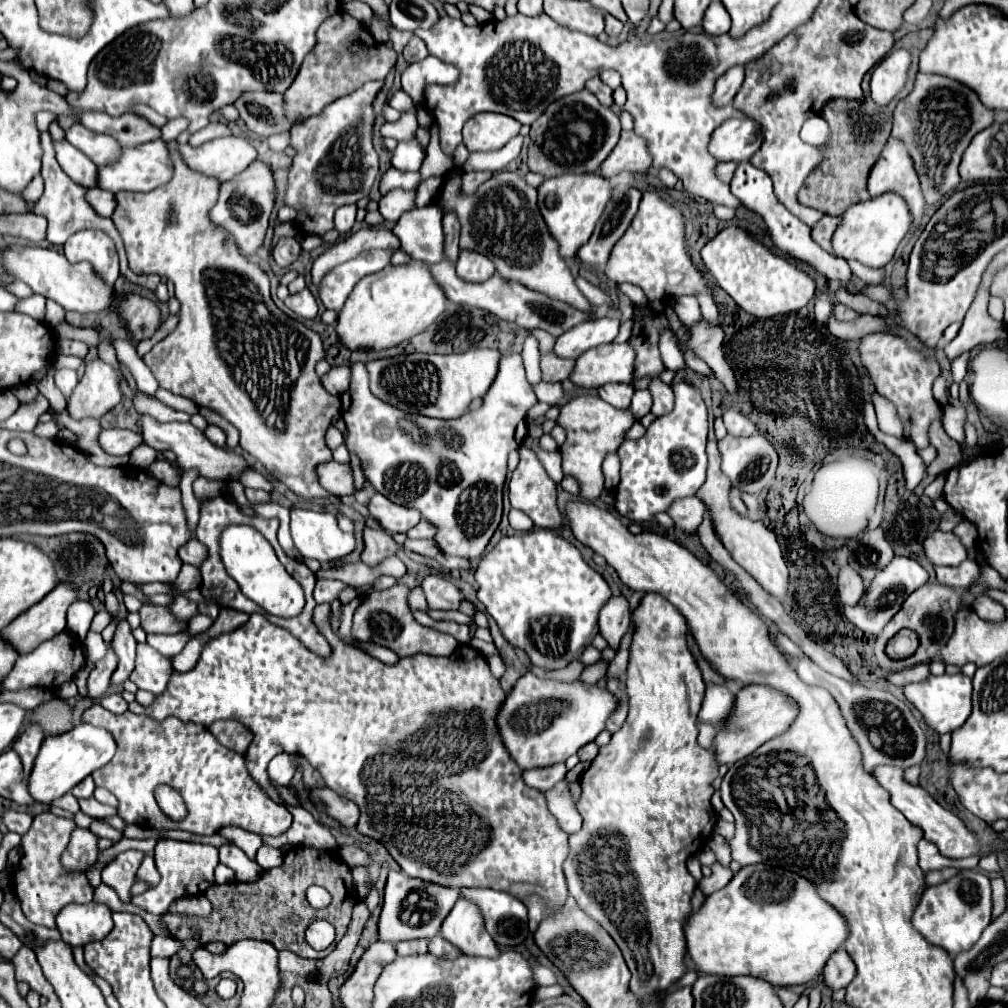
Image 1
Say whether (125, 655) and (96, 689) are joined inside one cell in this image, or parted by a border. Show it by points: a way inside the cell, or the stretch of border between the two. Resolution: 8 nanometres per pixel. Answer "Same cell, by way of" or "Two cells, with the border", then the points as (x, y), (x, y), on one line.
Two cells, with the border (111, 642), (112, 650), (114, 650), (116, 656), (118, 657), (117, 668), (116, 671), (112, 674), (111, 684)

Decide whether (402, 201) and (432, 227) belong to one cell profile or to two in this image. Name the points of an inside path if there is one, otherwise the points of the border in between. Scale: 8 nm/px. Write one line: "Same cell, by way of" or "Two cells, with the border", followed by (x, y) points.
Two cells, with the border (395, 223), (402, 217), (402, 214), (405, 214), (406, 212), (408, 212), (408, 210), (414, 209), (415, 207)

